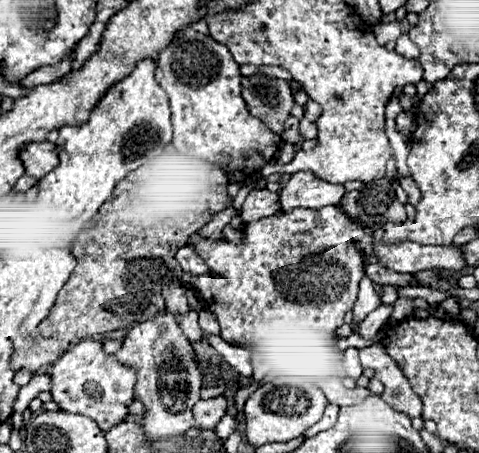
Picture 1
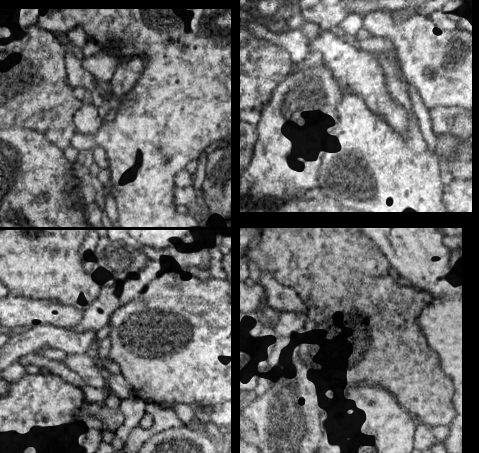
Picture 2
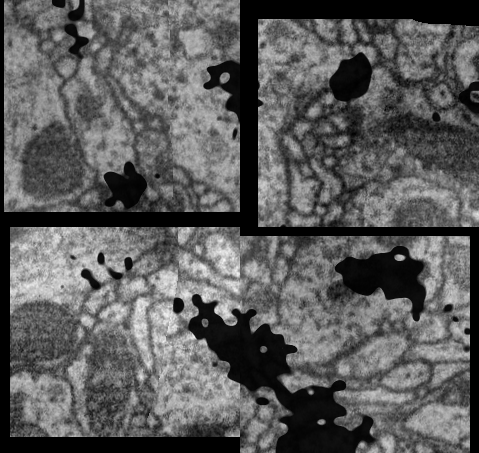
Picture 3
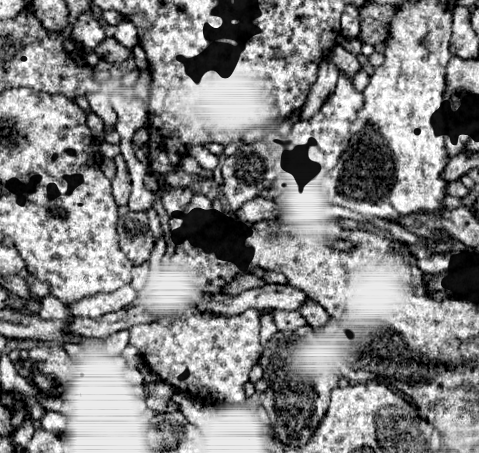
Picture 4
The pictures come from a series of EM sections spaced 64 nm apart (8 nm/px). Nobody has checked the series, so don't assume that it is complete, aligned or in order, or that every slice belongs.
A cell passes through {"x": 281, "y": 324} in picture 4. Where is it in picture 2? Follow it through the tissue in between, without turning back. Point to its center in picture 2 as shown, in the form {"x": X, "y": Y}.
{"x": 288, "y": 324}

